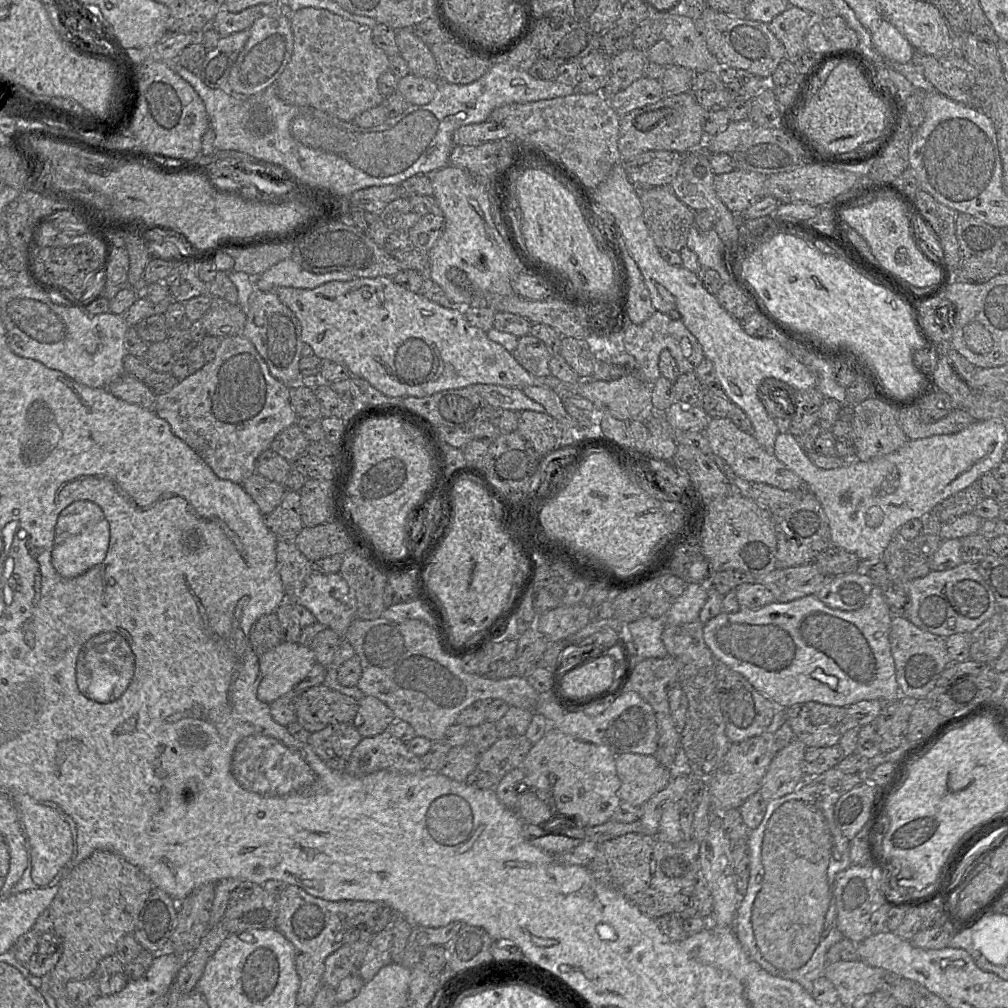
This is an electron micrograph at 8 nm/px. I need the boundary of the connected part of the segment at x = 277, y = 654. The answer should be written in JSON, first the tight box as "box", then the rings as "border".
{"box":[257,642,314,705],"border":[[[281,642],[278,646],[259,656],[261,680],[257,687],[258,700],[268,705],[278,698],[287,695],[301,682],[312,669],[314,663],[310,649],[301,643]]]}

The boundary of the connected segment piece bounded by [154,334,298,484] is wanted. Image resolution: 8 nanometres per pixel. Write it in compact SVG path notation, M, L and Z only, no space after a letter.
M241 334L224 338L215 358L191 373L168 392L156 395L155 413L168 422L172 432L192 448L224 480L242 484L255 473L258 456L270 448L278 433L296 424L298 418L290 404L289 386L271 375L253 343Z

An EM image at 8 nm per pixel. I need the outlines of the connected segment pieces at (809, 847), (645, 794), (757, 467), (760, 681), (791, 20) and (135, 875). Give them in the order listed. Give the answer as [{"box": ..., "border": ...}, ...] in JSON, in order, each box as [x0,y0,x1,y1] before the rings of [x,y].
[{"box":[733,782,852,995],"border":[[[803,782],[794,792],[769,800],[760,825],[748,834],[750,872],[747,891],[740,902],[733,930],[748,957],[772,976],[800,984],[810,995],[813,982],[824,976],[826,954],[843,939],[837,928],[834,897],[836,875],[852,865],[850,841],[841,833],[834,818],[834,806],[841,793],[829,786]]]},{"box":[615,753,670,807],"border":[[[624,753],[615,756],[617,776],[620,779],[619,798],[636,807],[642,807],[651,797],[670,782],[669,768],[663,766],[654,755]]]},{"box":[704,417,804,491],"border":[[[719,417],[710,418],[704,432],[712,453],[724,460],[736,476],[781,490],[796,491],[804,488],[803,480],[796,473],[779,461],[774,453],[768,453],[752,433],[744,432],[732,420]]]},{"box":[703,586,904,708],"border":[[[874,586],[865,604],[853,611],[830,608],[816,595],[808,595],[787,603],[773,602],[758,609],[721,612],[704,624],[703,639],[715,659],[740,673],[776,707],[821,703],[847,708],[862,700],[892,702],[904,697],[896,679],[890,648],[892,617],[881,589]]]},{"box":[768,6,814,60],"border":[[[790,6],[768,24],[771,32],[783,44],[787,59],[794,60],[807,51],[806,33],[814,19],[808,11]]]},{"box":[46,850,153,984],"border":[[[96,850],[75,866],[62,879],[56,896],[46,909],[53,920],[53,932],[62,943],[61,957],[49,974],[49,980],[66,984],[91,977],[103,958],[115,954],[118,942],[126,935],[132,935],[138,915],[153,887],[138,867],[108,850]]]}]

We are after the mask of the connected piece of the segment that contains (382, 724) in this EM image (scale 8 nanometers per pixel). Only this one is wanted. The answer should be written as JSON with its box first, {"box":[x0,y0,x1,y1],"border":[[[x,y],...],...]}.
{"box":[352,696,397,738],"border":[[[365,696],[358,701],[358,711],[352,722],[362,738],[372,737],[384,732],[397,721],[393,711],[373,696]]]}

